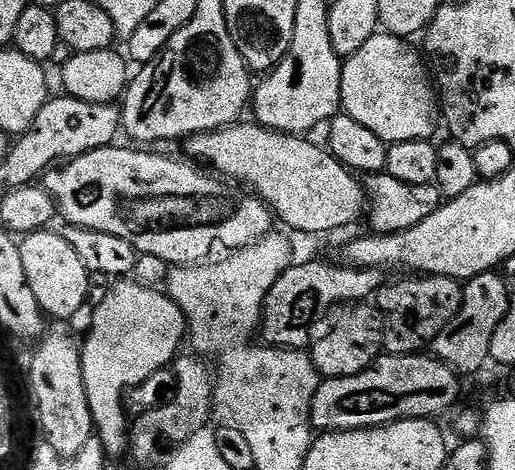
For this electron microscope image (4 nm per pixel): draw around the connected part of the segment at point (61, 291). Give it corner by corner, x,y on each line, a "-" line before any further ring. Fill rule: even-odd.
52,229
30,231
19,239
21,261
25,265
25,277
29,277
29,289
33,289
33,297
48,315
56,315
56,320
67,321
83,307
87,299
87,266
77,257
77,249
68,241
66,234
59,235

